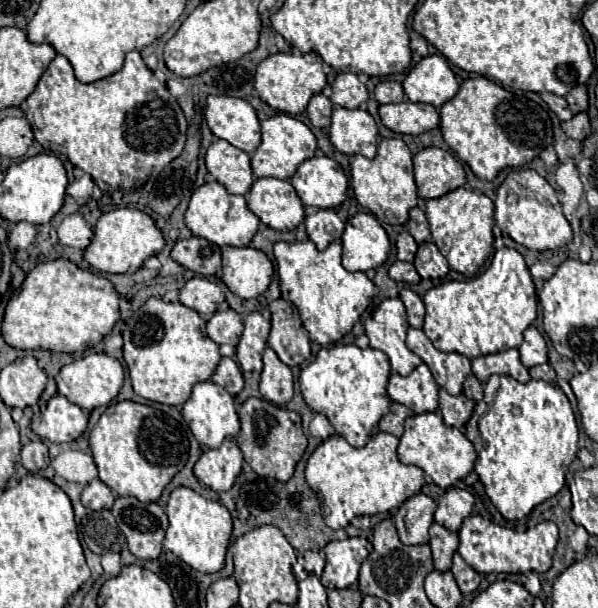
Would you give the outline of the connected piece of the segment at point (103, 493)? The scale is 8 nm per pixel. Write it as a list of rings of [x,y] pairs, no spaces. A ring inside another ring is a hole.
[[[91,480],[81,494],[81,502],[85,508],[89,510],[103,510],[103,508],[111,508],[115,496],[111,492],[109,486],[105,486],[101,480]]]

